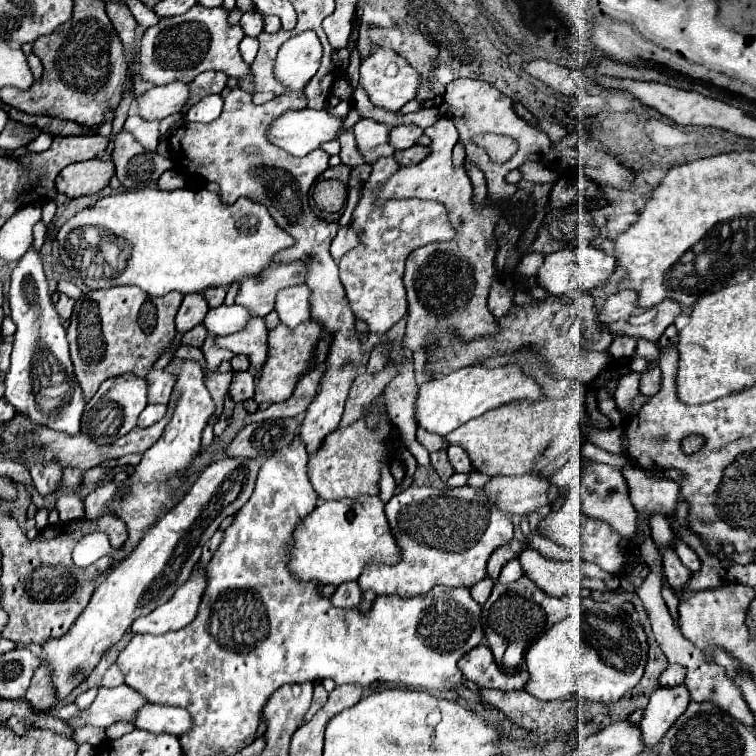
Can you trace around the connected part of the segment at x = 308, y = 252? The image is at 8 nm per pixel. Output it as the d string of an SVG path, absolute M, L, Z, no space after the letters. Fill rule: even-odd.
M306 31L298 37L288 39L280 51L274 65L274 74L287 91L284 95L274 97L268 103L254 105L250 95L242 89L224 89L224 111L222 115L208 123L184 123L180 129L172 131L170 135L170 159L176 169L192 171L200 175L206 181L214 181L220 185L220 199L222 203L234 203L240 197L254 199L256 203L266 205L274 221L288 231L296 243L294 247L280 251L274 261L294 261L294 259L306 259L310 263L306 285L312 289L312 317L322 325L324 333L332 337L330 351L326 357L326 371L320 381L318 393L312 399L312 403L306 409L300 439L306 443L308 453L314 453L322 439L334 431L342 419L346 395L350 393L350 383L354 381L356 371L364 367L366 363L366 347L360 341L360 335L356 331L356 317L348 305L348 299L344 295L344 287L338 279L338 263L330 255L330 243L338 231L338 223L326 223L314 215L308 203L308 191L314 183L314 179L328 169L330 155L322 149L316 149L316 153L308 153L306 157L294 157L286 155L280 147L274 147L266 135L270 129L270 123L278 119L278 115L284 115L292 105L296 109L307 106L303 89L320 67L322 57L322 45L316 33Z

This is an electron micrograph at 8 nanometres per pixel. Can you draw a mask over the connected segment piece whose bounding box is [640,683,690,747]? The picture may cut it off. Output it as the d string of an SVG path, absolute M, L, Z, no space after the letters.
M684 683L668 689L666 687L656 689L640 721L644 743L648 747L658 743L664 737L664 733L674 725L674 721L682 715L682 711L686 711L688 703L690 691Z

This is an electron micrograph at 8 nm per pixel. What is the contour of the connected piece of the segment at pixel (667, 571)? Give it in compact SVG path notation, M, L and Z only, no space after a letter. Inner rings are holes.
M668 545L660 547L660 555L662 555L662 563L664 563L664 575L668 577L666 581L672 585L674 591L680 591L684 587L684 583L690 579L690 571L682 565L682 561L678 559L678 555L674 553L672 547L668 547Z

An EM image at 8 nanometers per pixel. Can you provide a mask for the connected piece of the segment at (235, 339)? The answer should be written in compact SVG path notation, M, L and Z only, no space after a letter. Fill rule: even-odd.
M254 317L248 327L236 335L218 337L216 343L234 353L244 353L250 359L250 371L258 377L268 359L268 329L262 317Z

